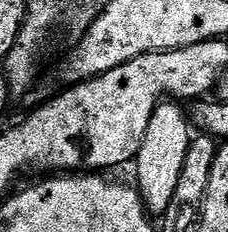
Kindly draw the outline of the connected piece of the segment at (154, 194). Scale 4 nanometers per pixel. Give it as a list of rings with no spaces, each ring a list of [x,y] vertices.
[[[166,99],[155,107],[151,123],[147,123],[147,135],[143,135],[143,147],[139,147],[135,158],[137,181],[135,188],[141,195],[141,201],[153,215],[164,215],[171,207],[171,198],[179,187],[179,178],[183,175],[183,163],[187,163],[187,151],[191,140],[191,121],[176,100]]]

